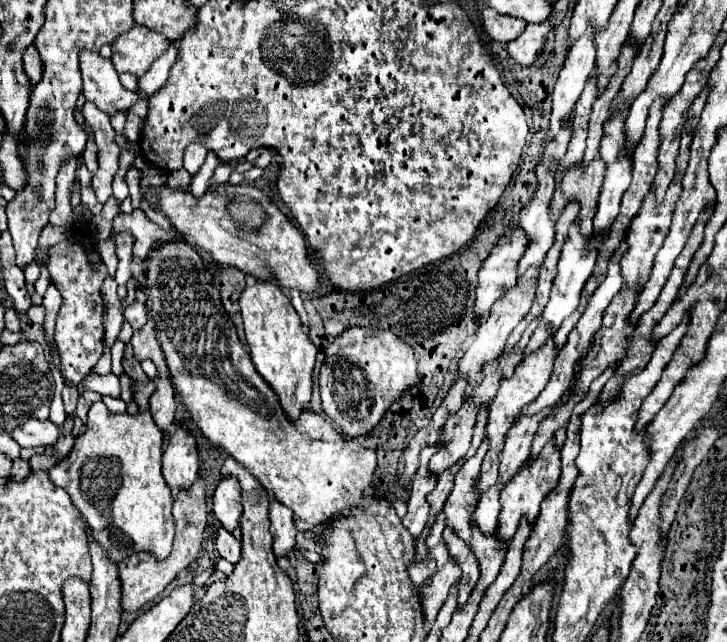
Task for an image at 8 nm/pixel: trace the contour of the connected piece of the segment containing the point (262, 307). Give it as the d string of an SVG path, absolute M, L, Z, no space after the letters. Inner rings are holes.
M276 280L256 282L252 288L246 288L240 298L240 310L254 368L276 392L286 418L296 420L312 400L312 370L318 352L316 346L310 342L300 316L282 294Z

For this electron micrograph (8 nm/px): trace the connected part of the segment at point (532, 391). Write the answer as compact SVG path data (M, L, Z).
M550 334L548 342L544 342L544 346L540 346L540 350L536 350L536 354L530 354L530 356L526 356L520 362L520 366L516 368L514 376L502 378L498 394L492 400L490 412L488 412L486 432L488 432L488 440L490 440L490 450L488 450L486 458L484 458L482 474L480 474L480 480L478 480L478 492L480 494L484 490L488 490L488 486L492 486L498 480L498 464L500 464L500 450L504 448L504 438L506 438L508 430L516 424L516 418L522 412L522 408L528 406L530 402L534 402L540 396L540 392L544 390L544 386L548 384L548 378L552 374L552 364L554 364L556 354L558 354L558 350L556 350L556 344L552 342L552 334Z

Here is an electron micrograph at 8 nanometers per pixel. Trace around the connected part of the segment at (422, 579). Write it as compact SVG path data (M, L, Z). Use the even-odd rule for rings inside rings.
M420 560L420 562L416 562L414 566L410 566L410 576L412 576L412 582L416 584L416 586L420 586L420 584L426 584L428 582L428 578L432 576L432 564L426 564L426 560Z

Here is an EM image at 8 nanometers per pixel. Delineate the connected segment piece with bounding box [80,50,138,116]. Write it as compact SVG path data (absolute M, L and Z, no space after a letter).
M84 50L84 54L80 54L80 72L86 100L94 102L108 116L118 110L126 112L136 102L138 94L124 90L112 62L98 52Z

